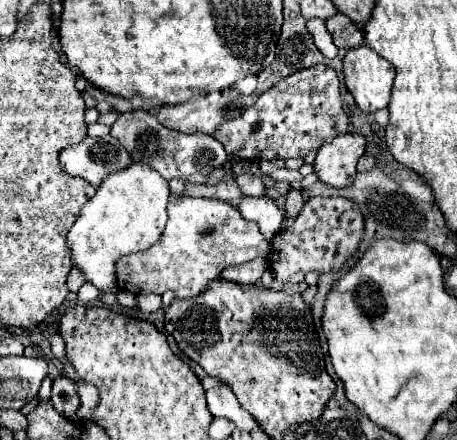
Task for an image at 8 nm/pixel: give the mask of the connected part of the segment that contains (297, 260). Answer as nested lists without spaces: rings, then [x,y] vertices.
[[[312,197],[306,201],[306,205],[304,205],[302,213],[296,217],[296,221],[274,237],[272,253],[268,257],[270,271],[274,273],[276,279],[282,279],[282,281],[288,281],[298,271],[302,271],[302,273],[308,273],[308,271],[338,273],[344,267],[344,263],[356,253],[362,237],[364,237],[364,217],[360,215],[360,207],[354,201],[350,201],[346,197]]]

